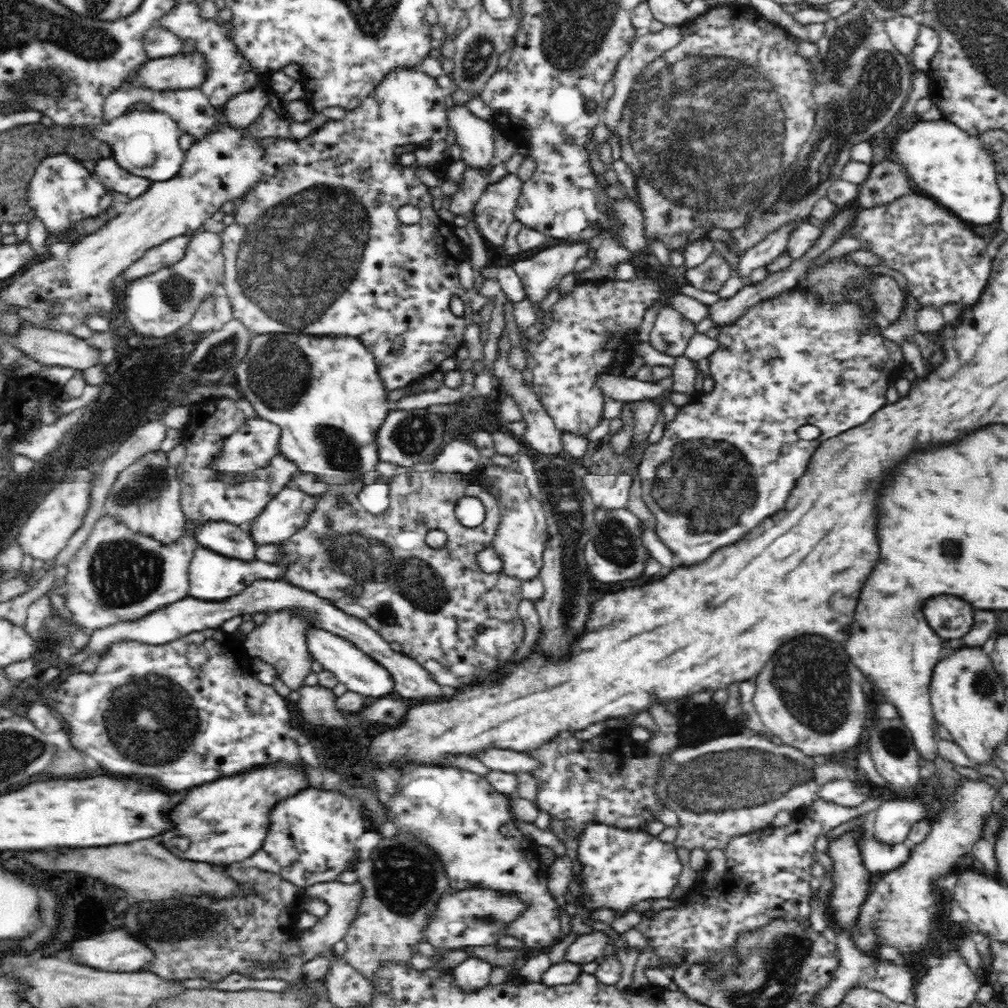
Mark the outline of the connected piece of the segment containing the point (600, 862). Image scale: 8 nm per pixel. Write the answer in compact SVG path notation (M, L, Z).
M594 824L581 835L578 844L586 878L586 902L591 910L604 906L626 910L631 904L648 901L648 898L664 898L672 892L682 872L677 846L658 842L642 831L622 831Z

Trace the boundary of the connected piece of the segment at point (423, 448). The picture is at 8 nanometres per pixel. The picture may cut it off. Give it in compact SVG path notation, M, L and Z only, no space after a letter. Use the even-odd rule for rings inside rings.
M428 410L390 411L375 432L375 445L380 462L411 468L418 463L427 463L441 451L444 438L444 424L436 414Z

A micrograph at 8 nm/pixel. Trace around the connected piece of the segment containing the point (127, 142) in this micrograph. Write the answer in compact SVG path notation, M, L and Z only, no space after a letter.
M125 112L111 124L88 128L92 136L104 141L112 148L113 158L133 175L141 176L152 182L164 182L176 176L185 159L185 153L178 145L181 132L172 118L163 112Z

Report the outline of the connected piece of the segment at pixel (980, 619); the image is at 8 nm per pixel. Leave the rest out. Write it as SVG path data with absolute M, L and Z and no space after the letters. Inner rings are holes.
M974 612L974 620L970 630L959 639L946 639L942 642L942 646L949 650L978 648L982 644L990 642L990 638L995 630L994 622L996 622L996 612Z

